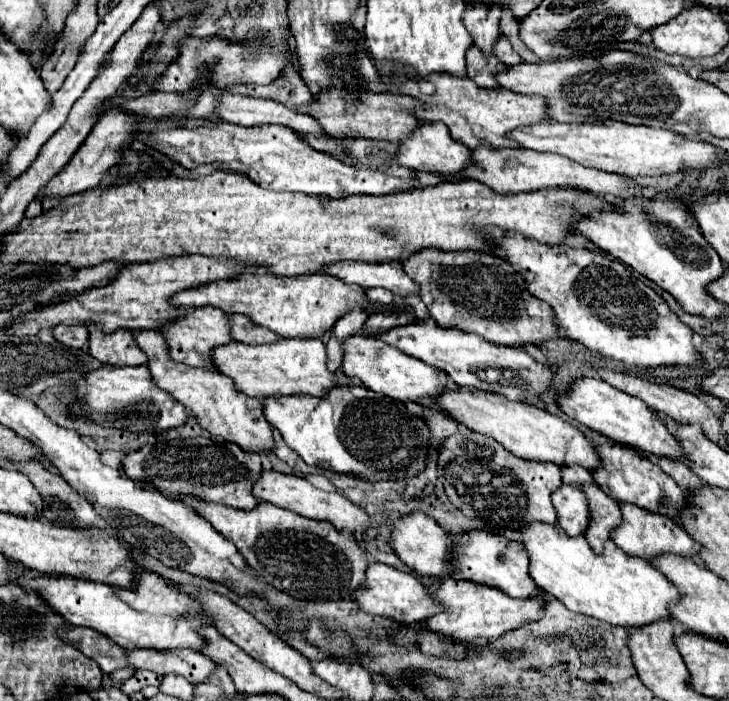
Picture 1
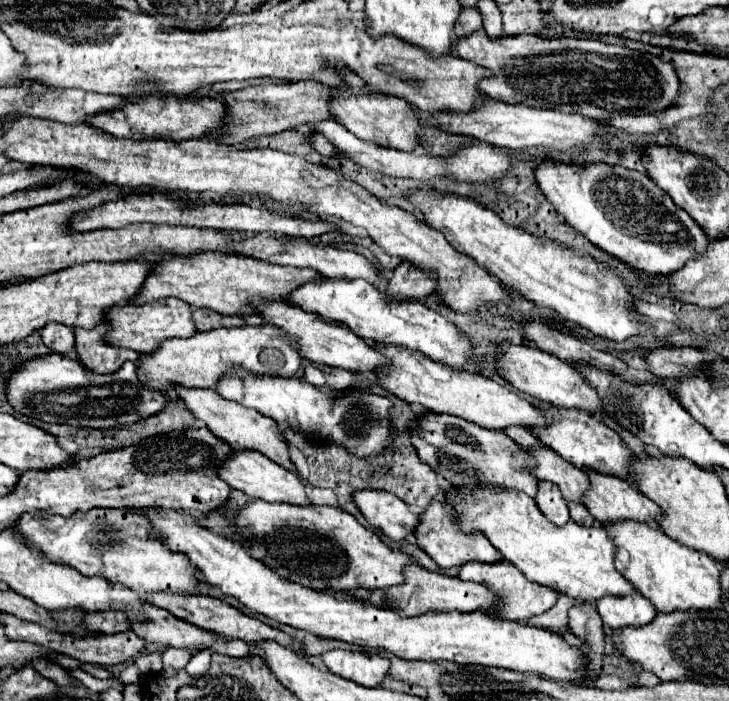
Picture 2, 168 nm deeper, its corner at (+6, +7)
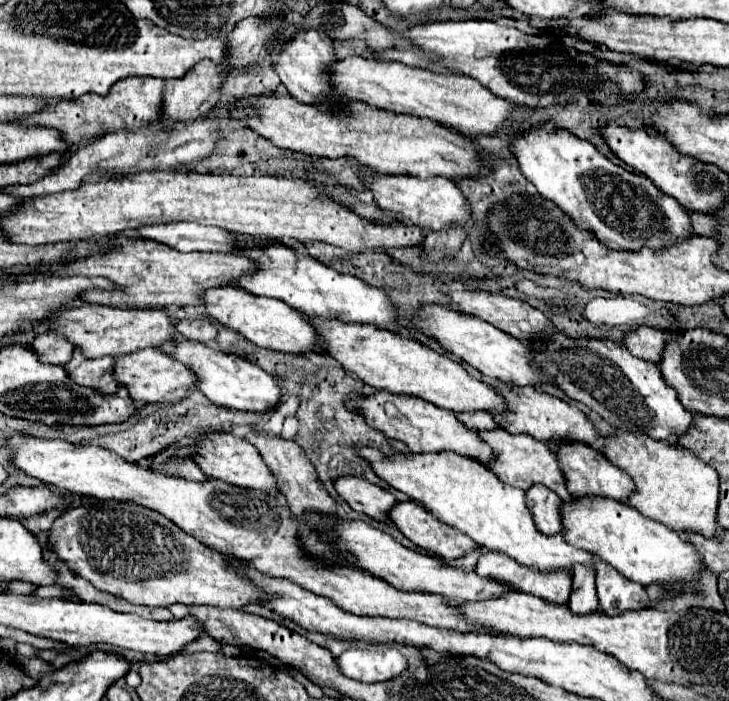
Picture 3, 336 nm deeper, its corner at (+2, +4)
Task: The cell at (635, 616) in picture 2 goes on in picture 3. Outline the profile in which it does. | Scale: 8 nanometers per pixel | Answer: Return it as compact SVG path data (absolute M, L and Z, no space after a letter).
M598 561L596 587L600 607L608 615L618 615L628 609L640 609L648 603L644 587L614 571L606 561Z

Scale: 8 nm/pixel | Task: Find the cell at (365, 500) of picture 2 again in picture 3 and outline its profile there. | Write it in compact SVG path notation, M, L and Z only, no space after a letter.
M342 475L342 479L336 479L334 485L338 495L354 511L366 513L376 521L388 521L388 513L396 505L392 493L374 483L366 483L366 479L358 479L356 475Z

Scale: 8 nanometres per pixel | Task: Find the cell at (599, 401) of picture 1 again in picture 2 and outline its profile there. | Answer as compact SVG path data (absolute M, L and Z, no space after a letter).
M506 346L504 356L496 362L500 374L520 392L526 392L538 400L544 400L556 408L576 408L594 414L604 412L602 400L598 398L596 390L586 384L586 378L568 362L562 362L556 356L550 356L538 348L530 346Z

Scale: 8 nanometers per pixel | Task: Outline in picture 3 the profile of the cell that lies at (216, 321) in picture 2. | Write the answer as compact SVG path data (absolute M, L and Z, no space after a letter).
M182 319L176 323L178 333L186 339L194 339L200 343L210 343L216 339L216 327L208 319Z

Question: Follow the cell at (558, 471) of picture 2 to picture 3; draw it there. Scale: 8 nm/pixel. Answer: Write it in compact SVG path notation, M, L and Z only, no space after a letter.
M498 427L494 431L478 431L478 437L490 445L492 449L492 459L488 463L490 471L494 471L504 483L518 487L518 489L530 489L532 485L540 483L544 487L548 487L550 491L556 491L556 495L564 501L570 499L570 493L566 489L558 459L554 455L554 451L548 447L548 443L536 441L530 435L510 435L506 429Z

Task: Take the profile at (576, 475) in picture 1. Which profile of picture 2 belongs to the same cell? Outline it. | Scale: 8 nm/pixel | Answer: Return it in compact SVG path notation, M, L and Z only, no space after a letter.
M512 426L512 428L506 428L504 434L508 434L512 440L516 440L520 446L536 446L536 448L542 448L542 446L544 446L544 444L542 444L540 440L536 440L536 436L532 436L532 432L526 430L526 428L516 428L516 426Z

